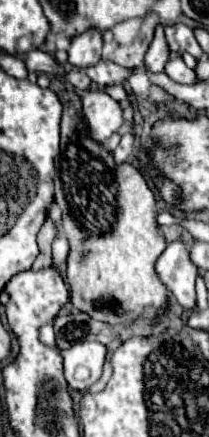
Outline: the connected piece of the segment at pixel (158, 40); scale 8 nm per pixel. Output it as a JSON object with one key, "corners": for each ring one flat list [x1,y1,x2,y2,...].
{"corners":[[158,24,154,30,154,38,146,50,144,62,152,72,162,72,168,58,170,58,170,48,168,48,168,42,164,38,164,26]]}

